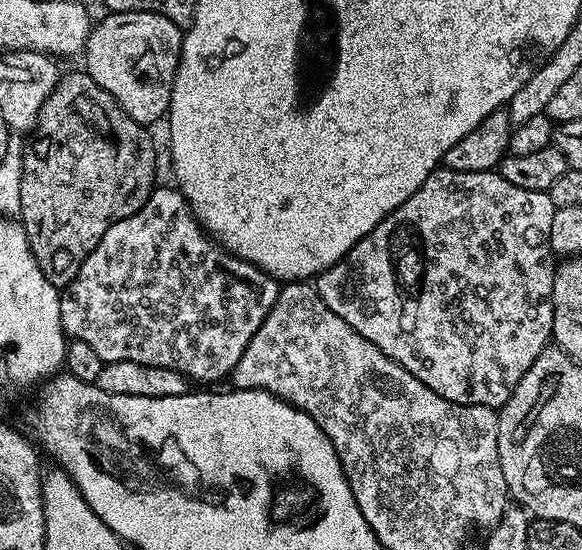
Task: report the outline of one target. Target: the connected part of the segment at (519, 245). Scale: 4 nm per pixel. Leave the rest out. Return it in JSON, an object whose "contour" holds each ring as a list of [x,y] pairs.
{"contour":[[[438,168],[424,181],[422,188],[406,200],[390,216],[386,216],[375,226],[372,231],[338,264],[326,268],[322,273],[317,274],[314,285],[318,296],[334,312],[334,316],[342,316],[354,332],[358,332],[366,340],[370,340],[383,354],[390,356],[406,372],[418,376],[422,384],[426,384],[438,396],[450,400],[454,404],[463,406],[491,406],[499,408],[510,400],[514,388],[530,372],[534,360],[544,351],[545,346],[552,342],[552,289],[554,288],[554,276],[556,266],[554,255],[550,248],[550,223],[554,220],[554,212],[557,206],[552,203],[548,191],[530,192],[527,188],[517,188],[510,184],[496,170],[486,172],[458,172],[447,168]]]}

